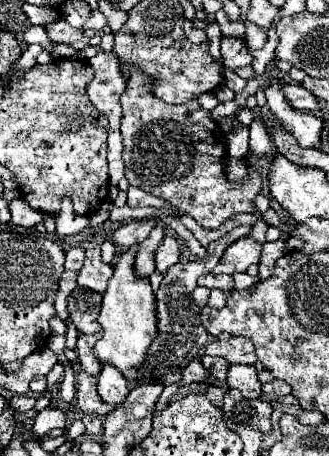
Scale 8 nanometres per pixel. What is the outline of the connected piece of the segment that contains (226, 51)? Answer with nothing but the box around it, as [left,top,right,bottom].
[221,38,253,70]

